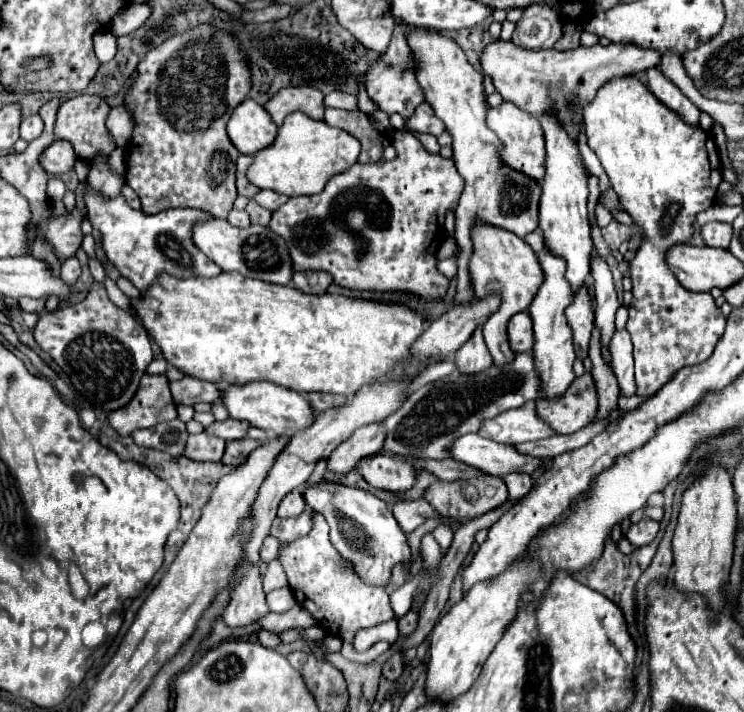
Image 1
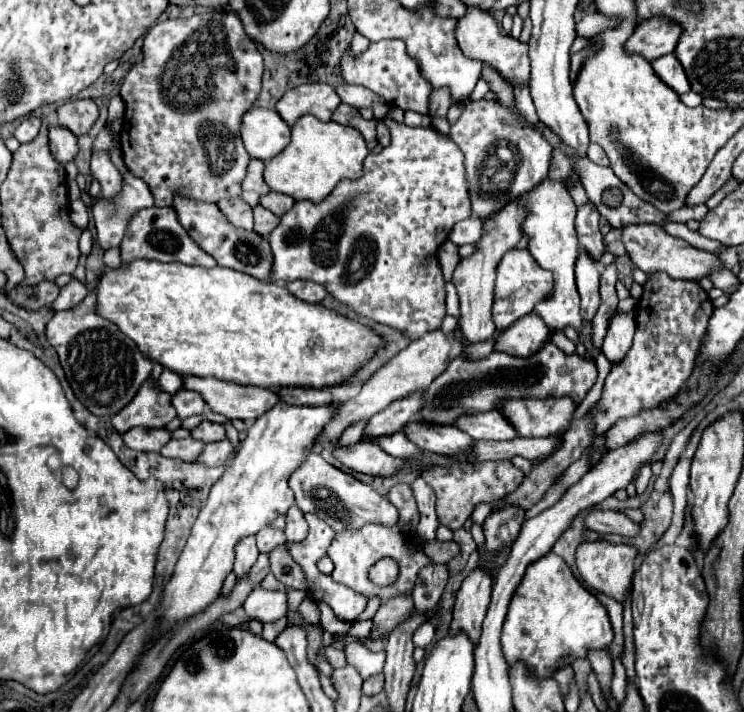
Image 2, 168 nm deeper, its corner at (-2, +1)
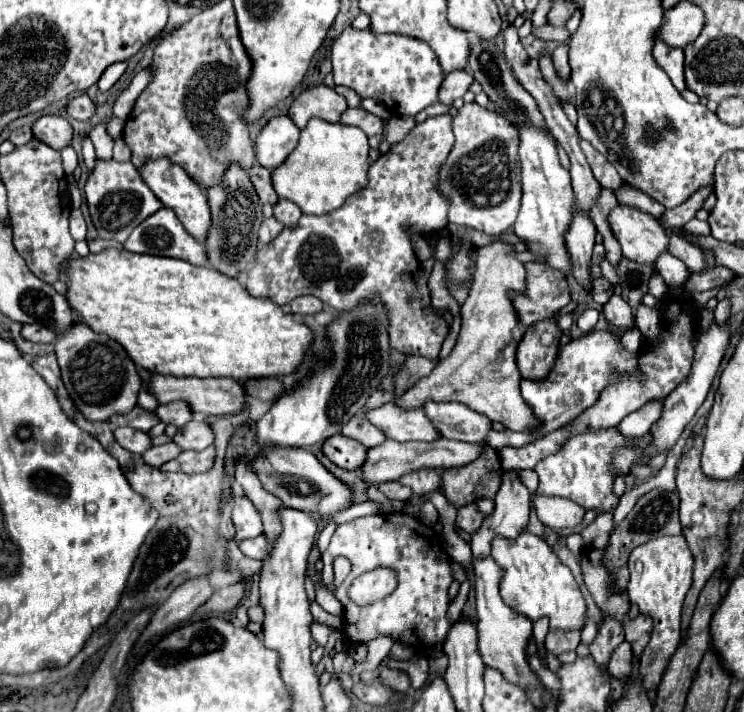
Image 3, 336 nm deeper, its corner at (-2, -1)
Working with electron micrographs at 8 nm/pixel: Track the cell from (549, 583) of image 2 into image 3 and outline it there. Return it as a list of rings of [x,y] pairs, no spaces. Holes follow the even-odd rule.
[[[527,530],[521,532],[515,540],[495,536],[491,546],[491,556],[503,570],[499,584],[501,598],[515,612],[521,612],[531,620],[549,616],[551,628],[573,630],[585,626],[585,600],[575,584],[575,578],[543,538]]]

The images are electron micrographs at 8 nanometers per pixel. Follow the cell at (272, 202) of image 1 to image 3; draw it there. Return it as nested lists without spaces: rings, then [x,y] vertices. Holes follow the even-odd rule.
[[[279,200],[279,202],[273,206],[273,216],[275,216],[281,224],[285,224],[285,226],[297,224],[299,218],[301,218],[301,214],[303,214],[303,212],[301,212],[293,202],[289,202],[289,200]]]

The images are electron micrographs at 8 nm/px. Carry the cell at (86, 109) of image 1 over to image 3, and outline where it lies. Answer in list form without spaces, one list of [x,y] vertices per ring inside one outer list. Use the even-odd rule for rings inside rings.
[[[81,94],[81,96],[69,100],[67,112],[75,120],[89,120],[93,116],[93,112],[95,112],[95,104],[91,102],[91,98],[87,94]]]

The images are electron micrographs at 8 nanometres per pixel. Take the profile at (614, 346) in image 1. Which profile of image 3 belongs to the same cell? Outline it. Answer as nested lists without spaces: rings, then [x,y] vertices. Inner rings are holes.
[[[613,294],[613,296],[609,298],[609,302],[603,306],[603,314],[605,314],[607,320],[609,320],[613,326],[617,326],[617,328],[623,328],[623,330],[635,328],[631,308],[629,308],[629,304],[627,304],[619,294]]]

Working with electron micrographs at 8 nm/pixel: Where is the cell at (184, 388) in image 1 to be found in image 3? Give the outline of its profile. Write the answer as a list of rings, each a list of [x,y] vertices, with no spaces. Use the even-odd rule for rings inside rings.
[[[171,402],[171,404],[161,404],[157,406],[155,414],[159,416],[159,420],[163,424],[175,424],[175,426],[183,426],[191,420],[191,408],[183,402]]]

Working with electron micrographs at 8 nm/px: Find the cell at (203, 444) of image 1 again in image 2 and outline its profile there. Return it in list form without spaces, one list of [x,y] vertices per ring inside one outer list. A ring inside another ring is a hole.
[[[185,438],[185,440],[171,440],[167,446],[163,446],[161,454],[167,458],[179,458],[185,462],[195,462],[199,454],[203,452],[203,442],[195,438]]]

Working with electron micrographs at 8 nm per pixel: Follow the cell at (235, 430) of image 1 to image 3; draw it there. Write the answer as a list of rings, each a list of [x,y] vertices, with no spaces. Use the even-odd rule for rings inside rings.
[[[187,422],[175,436],[173,442],[181,450],[205,450],[207,446],[213,444],[213,430],[207,422]]]

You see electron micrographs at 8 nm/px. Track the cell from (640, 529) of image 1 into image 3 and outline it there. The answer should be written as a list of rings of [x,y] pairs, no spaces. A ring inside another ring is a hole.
[[[535,494],[533,508],[537,512],[537,518],[553,530],[573,528],[583,520],[583,514],[585,514],[585,510],[579,504],[575,504],[573,500],[563,500],[561,496],[547,498],[547,496]]]

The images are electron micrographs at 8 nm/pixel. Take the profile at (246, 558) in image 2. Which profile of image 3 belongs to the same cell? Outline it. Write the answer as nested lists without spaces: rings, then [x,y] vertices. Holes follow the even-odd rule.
[[[233,496],[233,524],[237,530],[235,540],[245,540],[263,534],[263,522],[259,510],[247,496]]]

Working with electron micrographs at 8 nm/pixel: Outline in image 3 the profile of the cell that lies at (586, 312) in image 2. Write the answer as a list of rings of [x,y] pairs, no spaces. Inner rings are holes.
[[[575,208],[575,220],[571,220],[571,228],[567,230],[567,250],[575,264],[575,278],[581,284],[591,282],[589,260],[591,260],[595,234],[597,234],[597,230],[595,230],[595,224],[591,222],[591,218],[585,212],[579,212]]]

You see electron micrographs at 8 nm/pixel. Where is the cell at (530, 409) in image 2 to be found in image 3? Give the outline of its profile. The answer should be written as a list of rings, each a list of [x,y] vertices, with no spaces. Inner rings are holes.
[[[495,240],[487,246],[477,248],[477,270],[475,270],[473,286],[469,290],[469,298],[461,306],[461,332],[459,332],[455,348],[443,362],[437,362],[437,366],[433,368],[429,376],[421,378],[411,390],[407,390],[399,400],[395,400],[395,404],[409,410],[409,408],[421,408],[425,400],[437,400],[437,402],[451,400],[451,402],[463,402],[469,408],[485,414],[489,420],[497,420],[505,428],[515,430],[515,432],[527,432],[537,426],[537,420],[533,418],[531,408],[521,398],[519,370],[515,364],[515,352],[517,352],[517,344],[523,338],[523,330],[519,324],[519,316],[513,308],[511,292],[525,294],[525,274],[527,274],[525,264],[519,262],[515,254],[517,254],[515,246],[503,240]]]

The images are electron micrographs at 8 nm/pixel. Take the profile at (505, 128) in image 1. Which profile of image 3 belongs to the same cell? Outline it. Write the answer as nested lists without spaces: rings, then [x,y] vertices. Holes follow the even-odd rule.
[[[471,102],[453,118],[453,134],[455,146],[443,168],[439,168],[439,192],[449,200],[449,224],[469,226],[489,236],[499,236],[511,228],[521,204],[517,132],[493,110]]]

